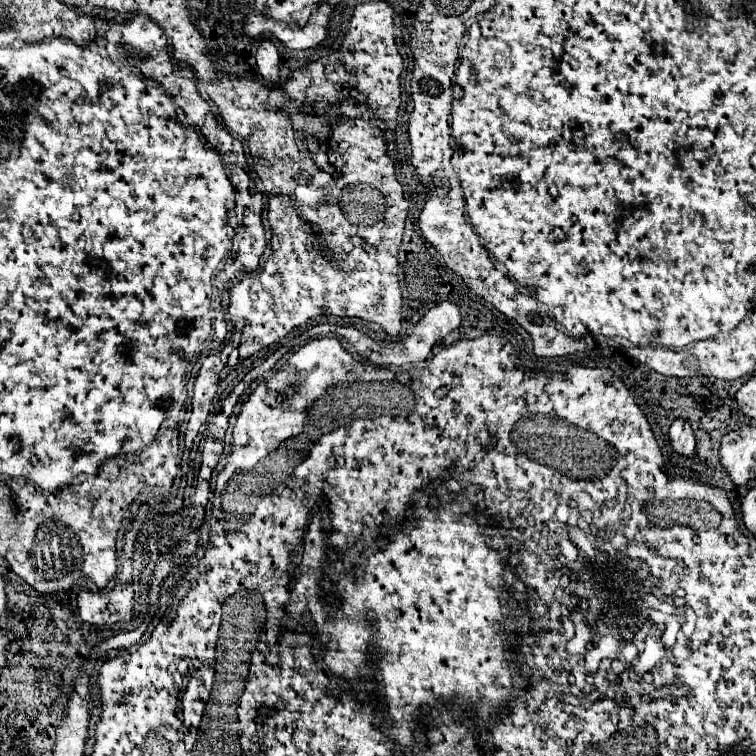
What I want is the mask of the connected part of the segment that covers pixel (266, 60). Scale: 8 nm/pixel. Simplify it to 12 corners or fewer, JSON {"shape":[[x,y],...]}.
{"shape":[[268,40],[256,50],[258,72],[270,82],[278,80],[276,46]]}

